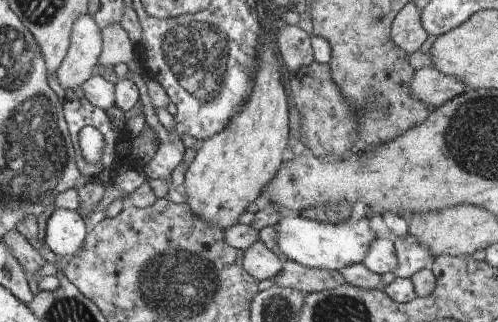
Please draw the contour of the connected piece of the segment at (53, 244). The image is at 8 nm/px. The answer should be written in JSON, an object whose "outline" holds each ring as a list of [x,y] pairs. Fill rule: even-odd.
{"outline":[[[56,208],[45,228],[45,245],[56,256],[75,256],[82,249],[87,228],[78,212]]]}

